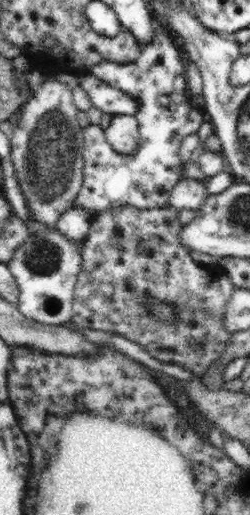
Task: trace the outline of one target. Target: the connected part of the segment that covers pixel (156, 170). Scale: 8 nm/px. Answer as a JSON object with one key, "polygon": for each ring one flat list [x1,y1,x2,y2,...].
{"polygon":[[154,16,154,26,156,26,156,36,153,42,141,46,142,51,137,60,132,63,110,63,102,62,90,68,90,72,99,80,109,84,113,88,128,94,136,102,138,111,135,114,139,123,140,137,136,149,129,154,117,153,106,139,106,134,101,126,90,124,82,128,82,160,83,184,74,198,70,208,82,208,92,214,94,220,105,210,119,210,125,206,132,206,139,210,151,210,154,208,165,208,171,198,171,190,180,180,179,148,185,136,197,133,203,123,203,110,194,104,192,97,187,90,187,79,183,71,183,62,179,55,181,51,169,37,167,26,160,26,160,21]]}

